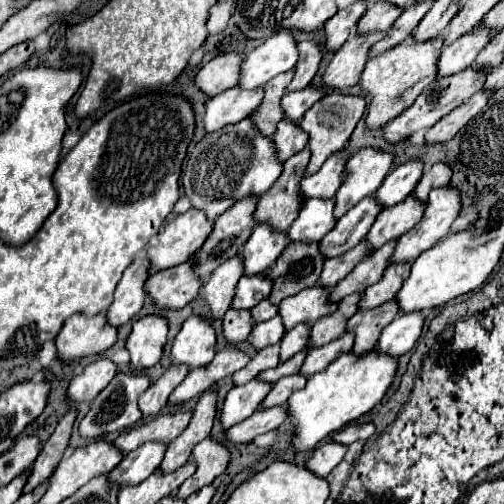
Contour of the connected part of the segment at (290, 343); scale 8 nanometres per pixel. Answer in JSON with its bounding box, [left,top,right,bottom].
[281,323,311,361]

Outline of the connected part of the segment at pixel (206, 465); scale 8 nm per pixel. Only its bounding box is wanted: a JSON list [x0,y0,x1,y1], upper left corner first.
[175,437,231,499]

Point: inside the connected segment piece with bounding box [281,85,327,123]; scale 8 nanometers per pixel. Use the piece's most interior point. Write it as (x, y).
(295, 103)

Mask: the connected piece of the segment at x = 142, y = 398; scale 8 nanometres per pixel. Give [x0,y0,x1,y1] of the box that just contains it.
[139,365,189,415]

